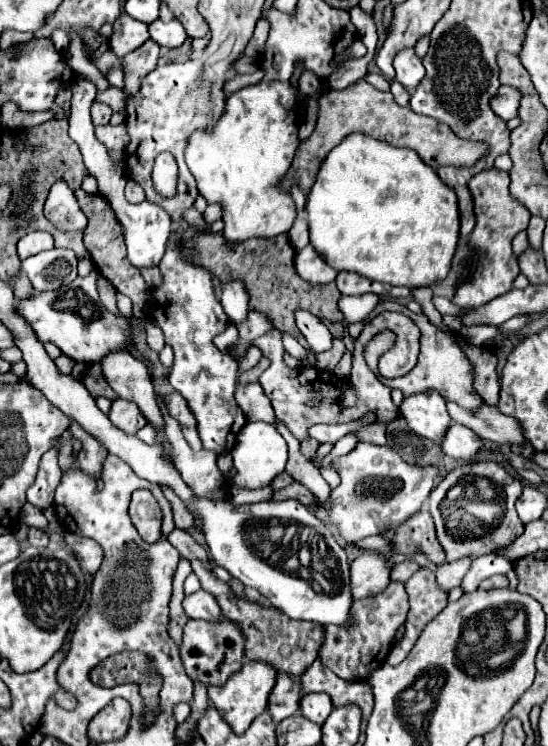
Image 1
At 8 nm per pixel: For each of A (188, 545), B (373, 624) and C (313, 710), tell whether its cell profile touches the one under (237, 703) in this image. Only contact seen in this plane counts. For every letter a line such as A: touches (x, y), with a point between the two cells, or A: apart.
A: touches (263, 661)
B: apart
C: apart

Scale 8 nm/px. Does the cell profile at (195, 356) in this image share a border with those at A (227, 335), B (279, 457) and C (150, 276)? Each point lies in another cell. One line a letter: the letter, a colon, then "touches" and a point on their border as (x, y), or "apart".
A: touches (215, 337)
B: touches (236, 436)
C: touches (162, 278)

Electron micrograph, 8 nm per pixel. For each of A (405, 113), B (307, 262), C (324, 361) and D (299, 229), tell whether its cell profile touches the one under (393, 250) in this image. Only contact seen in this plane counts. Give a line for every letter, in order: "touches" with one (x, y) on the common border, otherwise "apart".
A: touches (374, 139)
B: touches (322, 258)
C: apart
D: touches (308, 229)

